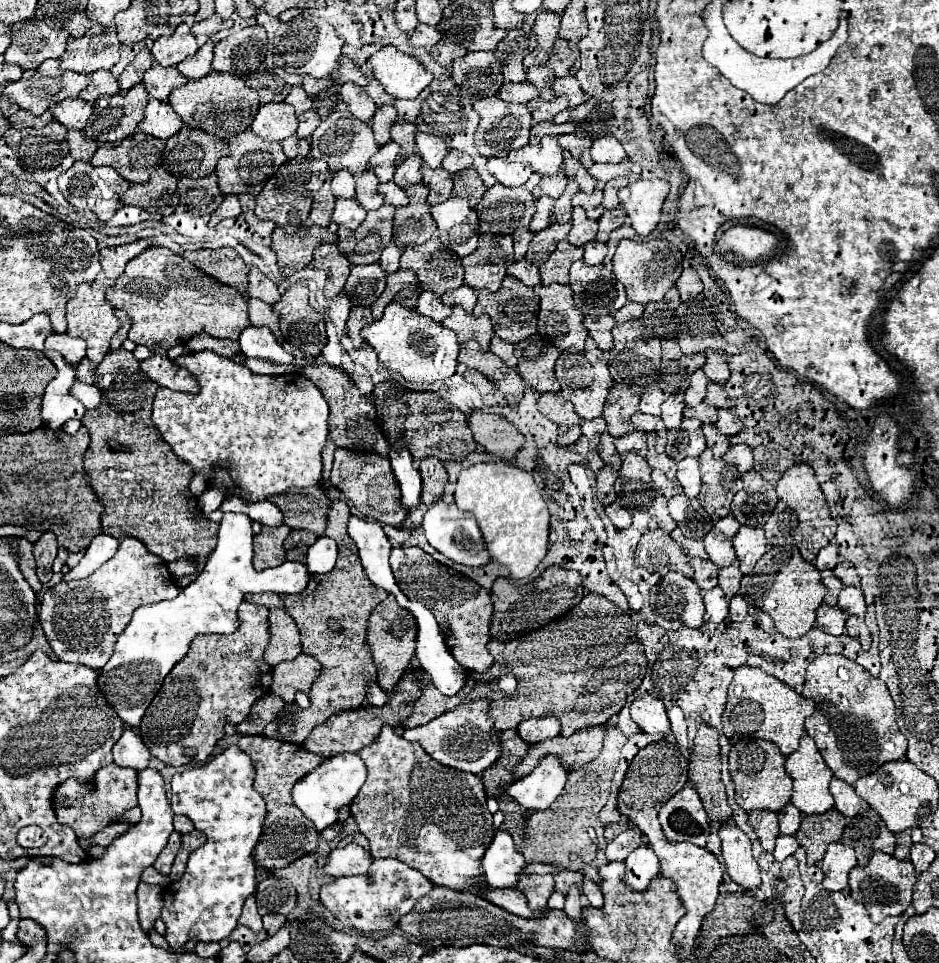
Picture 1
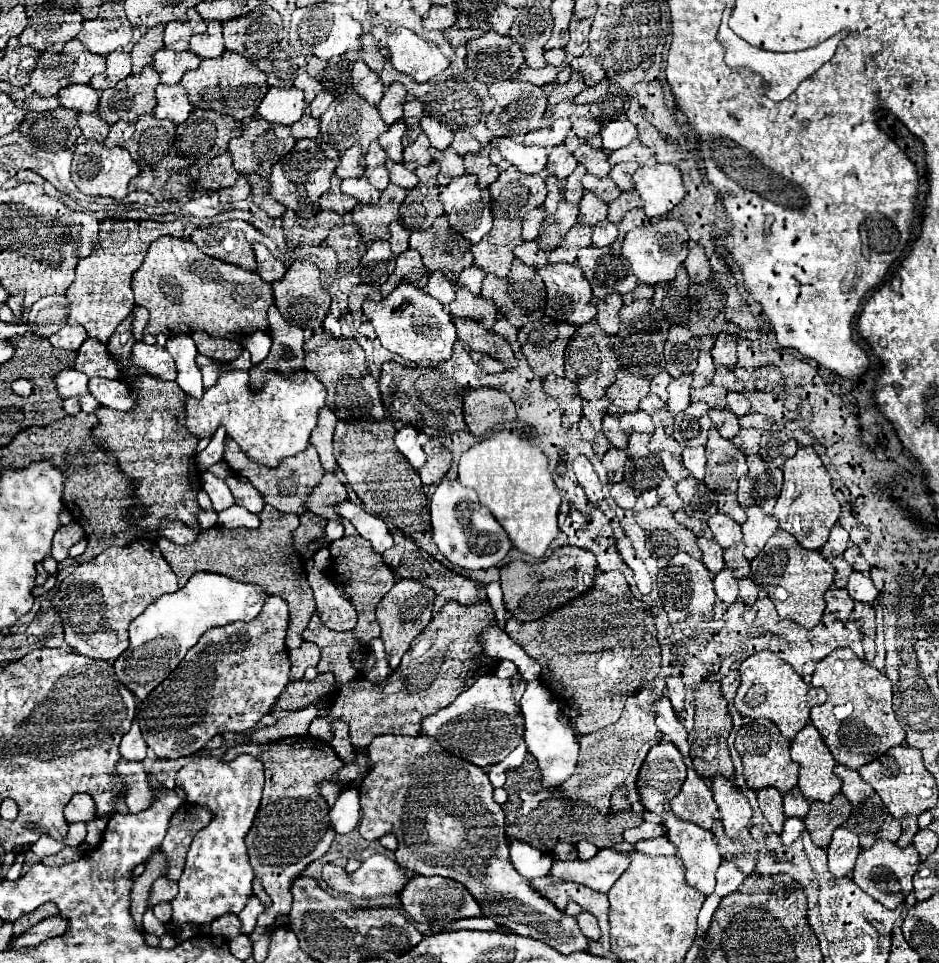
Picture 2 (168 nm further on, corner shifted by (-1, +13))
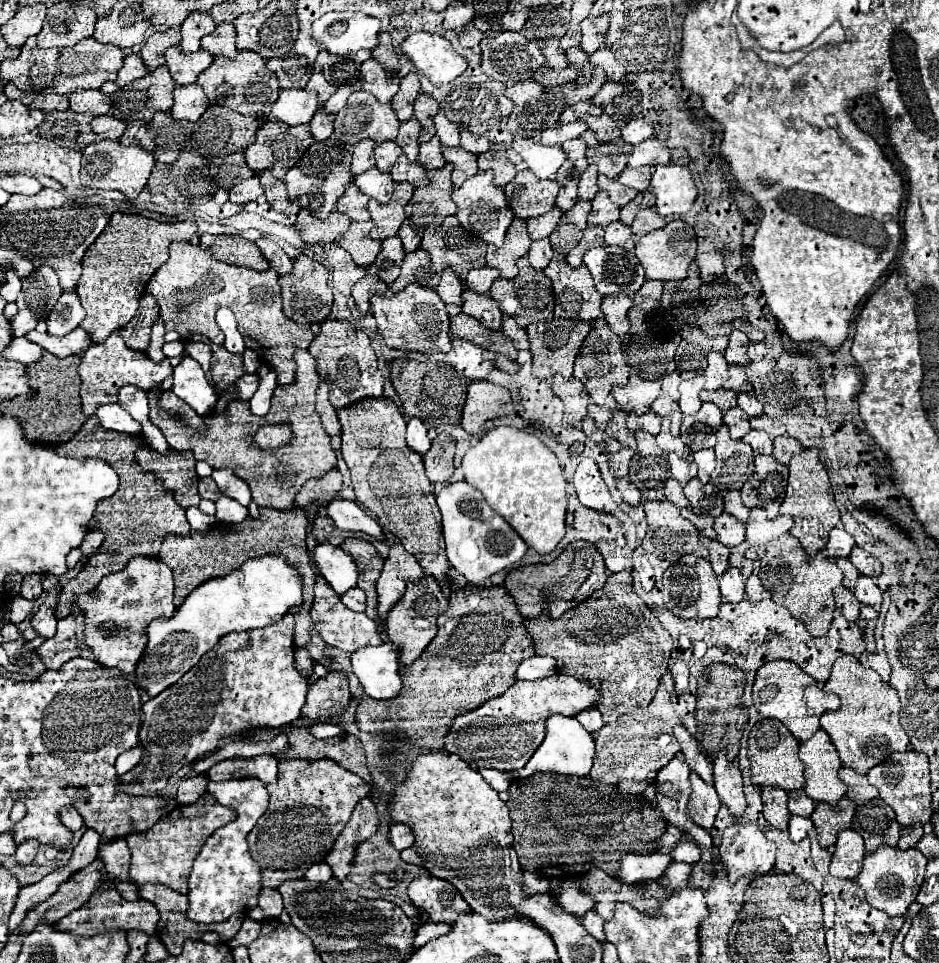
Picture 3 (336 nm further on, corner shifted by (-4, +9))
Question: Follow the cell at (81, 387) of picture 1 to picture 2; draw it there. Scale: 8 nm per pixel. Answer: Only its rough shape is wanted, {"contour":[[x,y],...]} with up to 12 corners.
{"contour":[[101,377],[89,391],[101,405],[133,411],[139,395],[123,381]]}

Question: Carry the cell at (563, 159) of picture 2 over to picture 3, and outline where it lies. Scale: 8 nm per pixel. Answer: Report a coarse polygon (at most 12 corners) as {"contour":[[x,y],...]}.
{"contour":[[570,139],[562,145],[576,173],[588,167],[586,143]]}

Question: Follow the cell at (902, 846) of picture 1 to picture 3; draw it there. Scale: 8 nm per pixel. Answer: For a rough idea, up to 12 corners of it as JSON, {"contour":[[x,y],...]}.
{"contour":[[922,825],[902,829],[898,847],[912,849],[922,839]]}

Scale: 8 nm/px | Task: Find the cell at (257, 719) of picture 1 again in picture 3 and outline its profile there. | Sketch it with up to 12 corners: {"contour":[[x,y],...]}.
{"contour":[[346,673],[310,685],[300,717],[340,719],[352,695]]}

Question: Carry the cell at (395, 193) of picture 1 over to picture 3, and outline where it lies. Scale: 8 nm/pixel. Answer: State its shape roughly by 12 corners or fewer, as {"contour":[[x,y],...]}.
{"contour":[[398,157],[390,175],[414,187],[426,187],[426,169]]}

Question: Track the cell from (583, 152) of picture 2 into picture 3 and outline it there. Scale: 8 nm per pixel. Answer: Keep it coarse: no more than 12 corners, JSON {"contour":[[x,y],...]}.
{"contour":[[600,143],[586,153],[598,173],[616,179],[626,167],[630,145]]}

